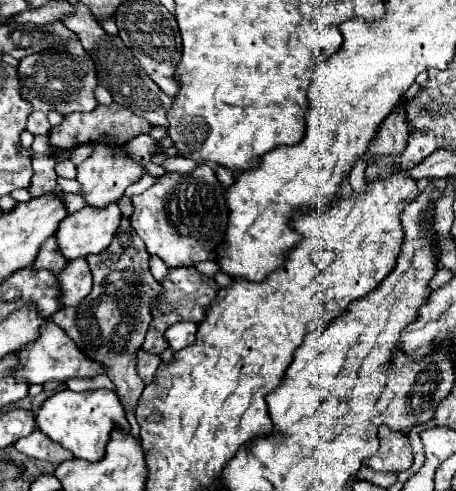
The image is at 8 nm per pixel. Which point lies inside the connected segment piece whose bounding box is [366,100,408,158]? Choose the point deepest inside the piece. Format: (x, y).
(392, 135)

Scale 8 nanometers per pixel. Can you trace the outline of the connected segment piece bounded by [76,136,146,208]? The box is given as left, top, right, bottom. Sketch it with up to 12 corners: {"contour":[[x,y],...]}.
{"contour":[[106,136],[78,166],[88,206],[118,202],[144,172]]}

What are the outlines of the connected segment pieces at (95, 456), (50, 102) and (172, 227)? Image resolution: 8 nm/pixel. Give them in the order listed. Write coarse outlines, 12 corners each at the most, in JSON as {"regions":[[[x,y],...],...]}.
{"regions":[[[62,390],[36,426],[76,458],[98,462],[116,428],[116,392]],[[78,40],[22,58],[26,130],[50,132],[50,110],[92,112],[98,86]],[[208,164],[132,196],[146,250],[216,260],[230,212]]]}

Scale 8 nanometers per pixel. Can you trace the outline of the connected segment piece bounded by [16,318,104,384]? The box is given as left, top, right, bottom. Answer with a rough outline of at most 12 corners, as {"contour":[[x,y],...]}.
{"contour":[[52,322],[20,348],[16,376],[30,384],[94,378],[100,364]]}

